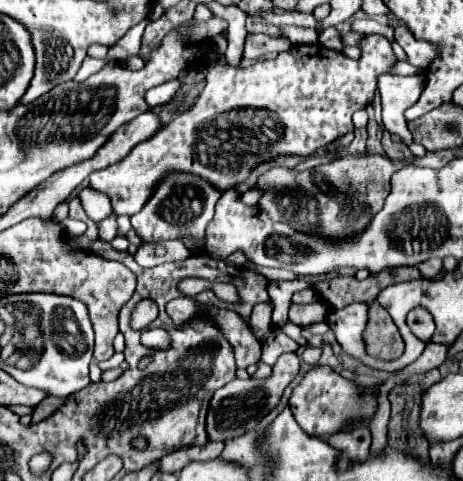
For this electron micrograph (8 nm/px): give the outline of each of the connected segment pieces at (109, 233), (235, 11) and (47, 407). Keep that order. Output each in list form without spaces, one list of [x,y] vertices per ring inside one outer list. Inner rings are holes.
[[[116,215],[98,223],[98,229],[100,229],[100,239],[102,241],[112,241],[116,237]]]
[[[216,1],[204,3],[213,15],[220,14],[228,21],[228,49],[226,59],[230,65],[238,65],[242,57],[242,45],[246,37],[246,13],[240,10],[237,5],[223,6]]]
[[[48,396],[38,406],[36,406],[32,413],[31,423],[39,423],[48,418],[54,411],[57,411],[64,405],[66,399]]]

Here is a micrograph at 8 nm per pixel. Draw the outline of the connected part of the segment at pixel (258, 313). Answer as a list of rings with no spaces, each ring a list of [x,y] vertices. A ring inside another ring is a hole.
[[[254,305],[252,309],[252,315],[250,315],[250,325],[252,329],[256,331],[256,337],[260,339],[260,343],[264,343],[268,339],[268,335],[272,333],[272,327],[270,327],[270,317],[272,317],[272,305]]]

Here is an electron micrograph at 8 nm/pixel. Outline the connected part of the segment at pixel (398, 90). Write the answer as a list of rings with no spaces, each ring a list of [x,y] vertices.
[[[380,75],[378,91],[382,95],[382,121],[386,131],[398,135],[406,147],[414,143],[408,123],[404,119],[404,109],[414,105],[424,89],[424,75]]]

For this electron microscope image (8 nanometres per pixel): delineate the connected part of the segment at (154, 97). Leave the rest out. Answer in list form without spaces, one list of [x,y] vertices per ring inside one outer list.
[[[178,79],[170,81],[170,83],[164,83],[164,85],[158,85],[158,87],[154,87],[154,89],[150,89],[150,91],[146,93],[146,103],[148,103],[150,107],[164,105],[164,103],[168,103],[168,101],[174,99],[178,87],[180,87],[180,81],[178,81]]]

